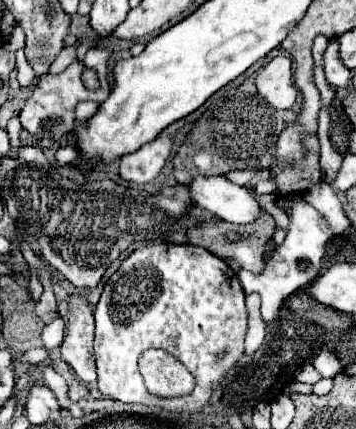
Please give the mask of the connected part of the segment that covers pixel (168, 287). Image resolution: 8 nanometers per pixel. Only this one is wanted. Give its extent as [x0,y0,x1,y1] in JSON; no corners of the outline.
[94,242,248,412]

